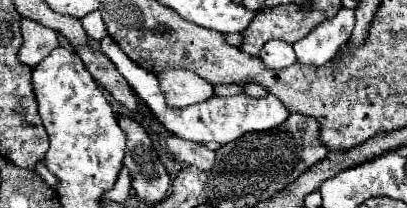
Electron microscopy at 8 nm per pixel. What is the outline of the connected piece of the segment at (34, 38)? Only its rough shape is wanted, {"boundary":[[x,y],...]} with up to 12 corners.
{"boundary":[[23,18],[19,60],[35,68],[59,46],[55,30]]}

